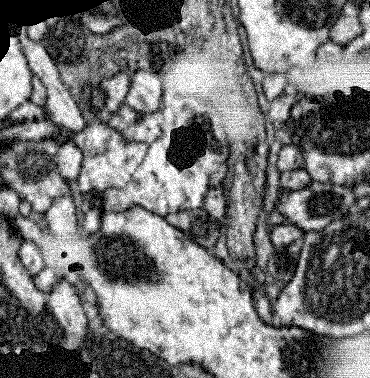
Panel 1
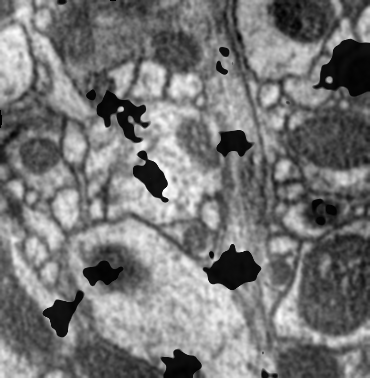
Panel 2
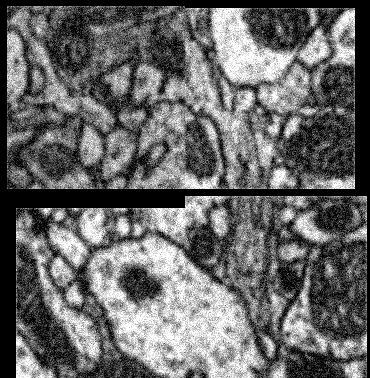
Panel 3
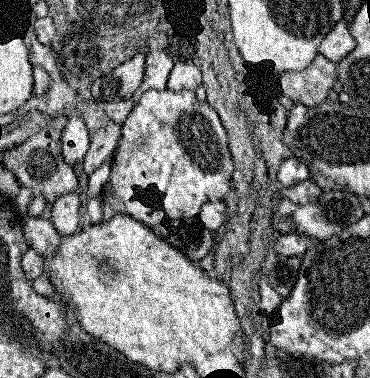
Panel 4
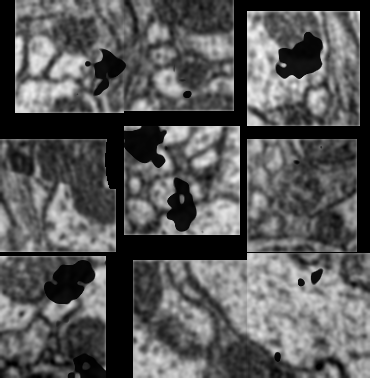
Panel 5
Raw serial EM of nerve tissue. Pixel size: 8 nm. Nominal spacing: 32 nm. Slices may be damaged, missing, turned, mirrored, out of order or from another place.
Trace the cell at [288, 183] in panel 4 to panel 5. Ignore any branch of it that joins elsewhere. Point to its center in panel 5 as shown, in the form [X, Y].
[158, 32]

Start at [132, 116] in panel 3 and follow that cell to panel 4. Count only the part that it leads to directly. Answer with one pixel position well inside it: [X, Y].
[118, 111]

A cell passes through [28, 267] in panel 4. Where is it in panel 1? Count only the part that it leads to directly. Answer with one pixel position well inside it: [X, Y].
[32, 258]

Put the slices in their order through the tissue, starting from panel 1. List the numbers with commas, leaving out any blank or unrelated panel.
1, 2, 3, 4, 5

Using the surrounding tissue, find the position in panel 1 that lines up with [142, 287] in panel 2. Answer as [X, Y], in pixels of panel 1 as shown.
[147, 277]

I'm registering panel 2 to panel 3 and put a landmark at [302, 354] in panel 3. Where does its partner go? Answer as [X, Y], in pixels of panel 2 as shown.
[295, 347]

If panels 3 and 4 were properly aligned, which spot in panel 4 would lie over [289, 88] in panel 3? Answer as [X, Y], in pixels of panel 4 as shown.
[313, 78]

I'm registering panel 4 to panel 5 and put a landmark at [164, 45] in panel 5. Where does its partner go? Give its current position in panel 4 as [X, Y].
[304, 184]

